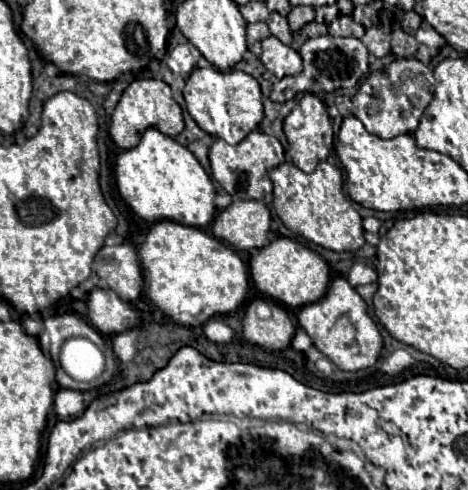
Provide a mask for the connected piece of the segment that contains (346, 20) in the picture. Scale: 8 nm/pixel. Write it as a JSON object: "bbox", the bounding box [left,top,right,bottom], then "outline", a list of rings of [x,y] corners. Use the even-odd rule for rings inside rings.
{"bbox":[328,15,365,39],"outline":[[[339,15],[329,24],[328,32],[334,37],[355,37],[361,39],[365,34],[365,28],[354,22],[351,16]]]}

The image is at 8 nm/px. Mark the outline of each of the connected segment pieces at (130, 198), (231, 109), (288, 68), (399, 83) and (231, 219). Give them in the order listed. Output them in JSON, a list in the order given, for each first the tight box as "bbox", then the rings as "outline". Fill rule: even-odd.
[{"bbox":[116,128,216,228],"outline":[[[148,128],[138,146],[134,146],[130,150],[124,150],[118,156],[116,184],[118,184],[118,190],[120,190],[122,198],[126,200],[126,204],[130,204],[130,208],[140,218],[144,218],[146,222],[158,222],[158,220],[168,218],[168,220],[178,220],[180,224],[186,224],[186,226],[202,228],[202,226],[210,224],[216,216],[216,204],[214,204],[216,190],[210,176],[200,166],[198,158],[186,146],[178,144],[174,138],[162,134],[156,128]]]},{"bbox":[184,68,262,144],"outline":[[[196,68],[184,86],[184,100],[188,114],[196,120],[196,124],[216,136],[226,140],[228,144],[238,144],[262,122],[262,94],[260,84],[246,72],[230,70],[222,72],[216,68]]]},{"bbox":[262,36,302,78],"outline":[[[268,36],[262,40],[262,64],[278,78],[296,76],[302,72],[302,58],[296,50],[280,42],[276,36]]]},{"bbox":[352,58,436,138],"outline":[[[400,58],[384,66],[382,70],[370,72],[352,96],[356,118],[364,124],[370,134],[380,138],[394,138],[400,134],[412,134],[434,96],[436,80],[432,70],[416,58]]]},{"bbox":[212,200,270,250],"outline":[[[236,200],[228,208],[224,208],[212,224],[214,236],[226,240],[236,250],[264,248],[268,244],[268,236],[266,236],[268,228],[270,228],[270,212],[262,200]]]}]

